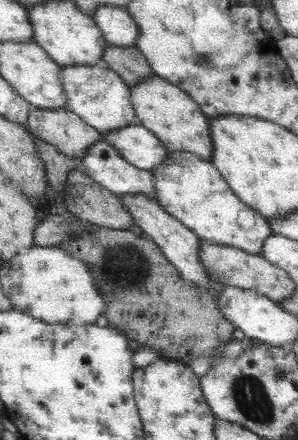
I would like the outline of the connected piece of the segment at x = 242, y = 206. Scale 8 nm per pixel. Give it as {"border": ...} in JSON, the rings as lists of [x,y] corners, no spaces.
{"border":[[[192,152],[169,153],[162,165],[152,170],[157,200],[177,220],[185,223],[201,240],[211,241],[223,246],[235,248],[261,255],[265,241],[273,235],[269,219],[258,210],[242,202],[234,193],[224,175],[213,162],[201,158]]]}

